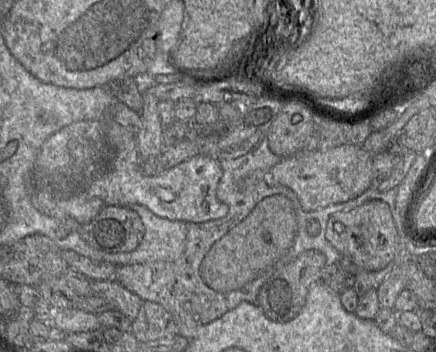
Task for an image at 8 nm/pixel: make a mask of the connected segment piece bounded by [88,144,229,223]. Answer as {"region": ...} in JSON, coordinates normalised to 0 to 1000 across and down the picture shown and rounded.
{"region":[[[317,412],[303,432],[264,432],[264,452],[236,494],[202,531],[202,551],[250,582],[326,582],[365,616],[422,634],[466,634],[516,616],[525,591],[495,557],[511,483],[498,452],[450,440],[365,497],[337,500],[321,486]]]}

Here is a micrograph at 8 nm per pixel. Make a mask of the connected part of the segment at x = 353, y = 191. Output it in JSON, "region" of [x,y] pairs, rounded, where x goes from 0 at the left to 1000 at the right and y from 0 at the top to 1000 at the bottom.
{"region":[[[803,406],[752,426],[720,432],[693,429],[644,457],[624,474],[606,500],[617,528],[654,528],[667,537],[700,599],[722,599],[757,582],[796,574],[856,528],[853,443],[830,415]]]}

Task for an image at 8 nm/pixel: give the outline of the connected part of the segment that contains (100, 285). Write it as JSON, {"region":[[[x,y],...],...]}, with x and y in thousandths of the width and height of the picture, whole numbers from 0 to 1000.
{"region":[[[268,795],[209,798],[209,824],[213,835],[243,849],[300,915],[314,903],[328,855]]]}

